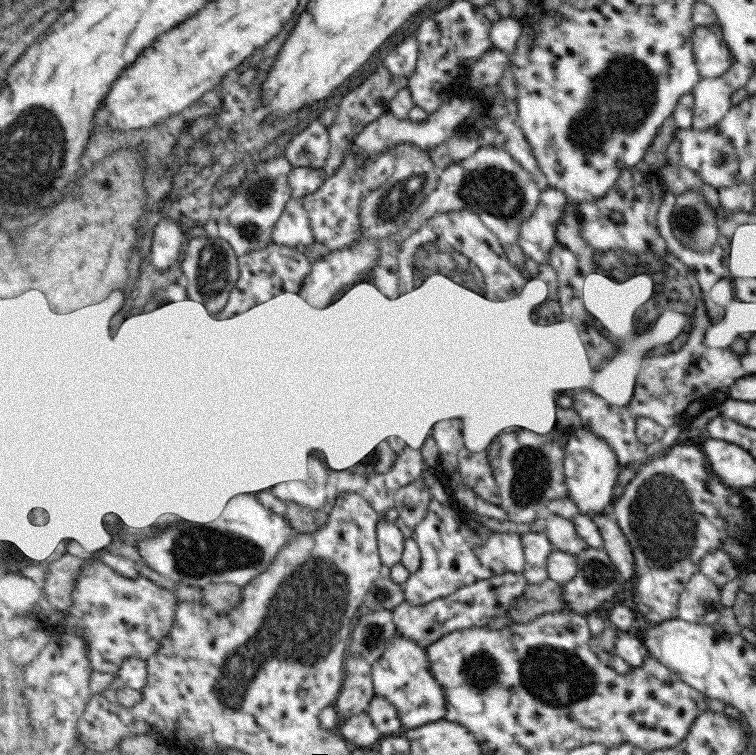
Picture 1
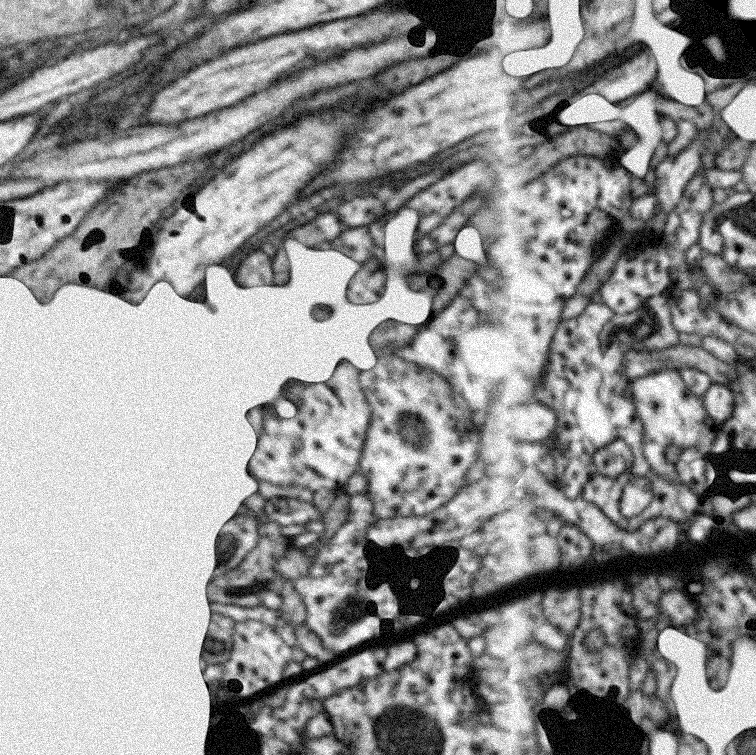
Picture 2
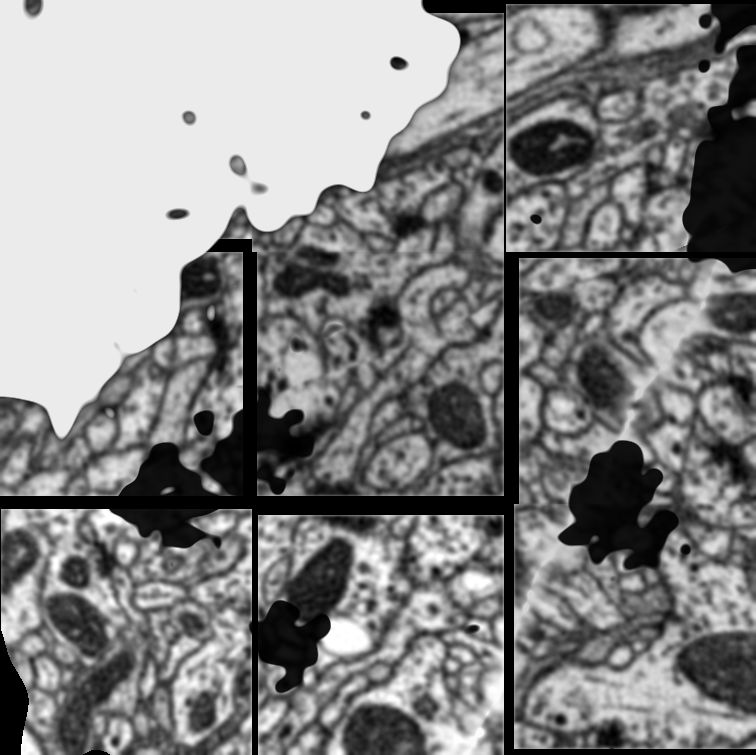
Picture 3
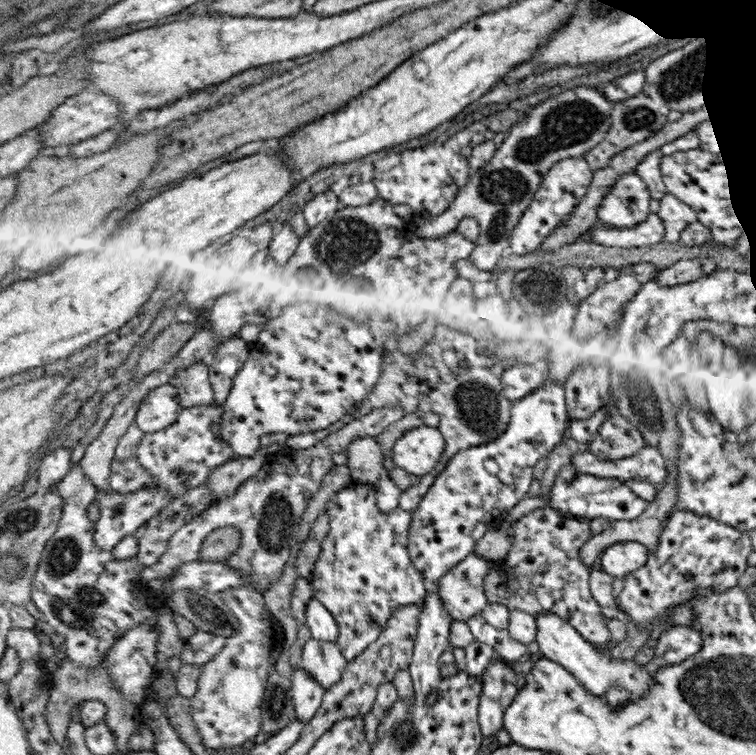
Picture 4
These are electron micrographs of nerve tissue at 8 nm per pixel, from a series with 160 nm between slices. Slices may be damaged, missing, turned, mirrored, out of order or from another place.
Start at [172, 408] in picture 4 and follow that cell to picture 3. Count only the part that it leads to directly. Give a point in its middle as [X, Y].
[103, 431]

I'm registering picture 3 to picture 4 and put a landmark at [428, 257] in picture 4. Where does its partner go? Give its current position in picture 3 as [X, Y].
[401, 270]

